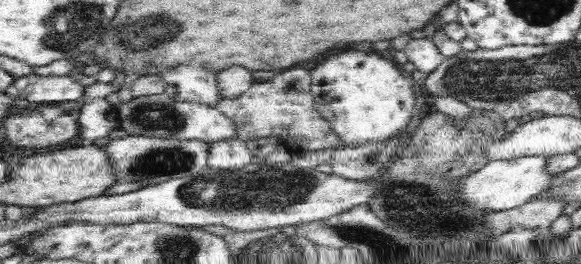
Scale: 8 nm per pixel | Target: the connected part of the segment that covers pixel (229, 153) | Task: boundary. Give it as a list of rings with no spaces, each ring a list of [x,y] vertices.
[[[224,139],[208,145],[207,168],[231,171],[252,161],[252,153],[240,139]]]

